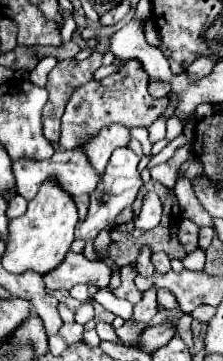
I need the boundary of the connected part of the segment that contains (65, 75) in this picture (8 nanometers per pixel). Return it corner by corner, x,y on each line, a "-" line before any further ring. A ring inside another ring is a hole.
93,53
85,61
75,61
75,59
65,59
55,65
55,69
49,73
47,81
47,91
49,91
49,101
43,109
43,131
49,141
59,139
59,125
61,125
61,115
65,111
65,105
73,91
93,79
93,73
101,65
101,55

